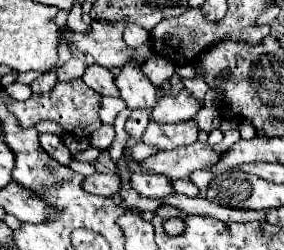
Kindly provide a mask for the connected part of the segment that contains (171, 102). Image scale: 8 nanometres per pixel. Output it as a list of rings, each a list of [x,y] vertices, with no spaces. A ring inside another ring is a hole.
[[[182,90],[178,96],[160,98],[156,108],[152,110],[152,120],[158,124],[184,122],[184,120],[192,120],[198,110],[200,104],[188,94],[188,90]]]

